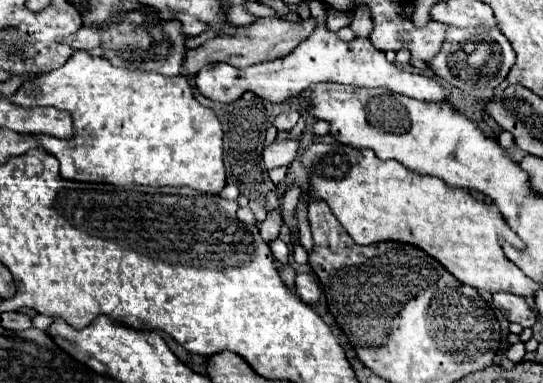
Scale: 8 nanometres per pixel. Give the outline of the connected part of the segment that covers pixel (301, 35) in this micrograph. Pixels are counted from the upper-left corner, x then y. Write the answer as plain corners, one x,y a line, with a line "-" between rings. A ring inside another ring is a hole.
312,16
308,20
300,20
300,22
288,22
288,20
278,20
278,18
260,18
250,26
240,26
242,32
236,32
236,36
216,36
208,42
204,42
202,46
188,50
186,58
184,58
184,68
180,70
182,76
196,76
200,72
202,66
206,64
230,64
236,68
246,68
258,62
266,62
266,60
276,60
288,52
292,52
292,48
296,48
296,44
300,44
300,40
308,38
312,34
312,28
316,28
316,20
312,20

